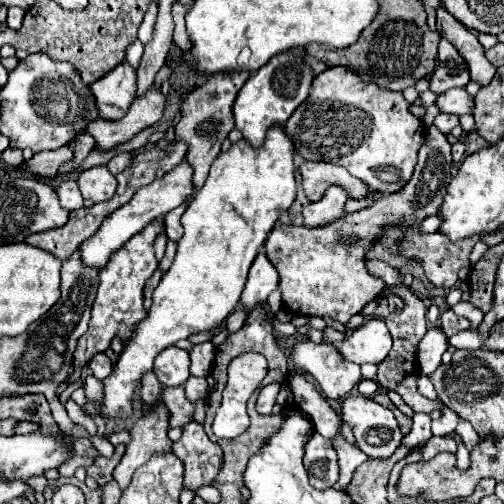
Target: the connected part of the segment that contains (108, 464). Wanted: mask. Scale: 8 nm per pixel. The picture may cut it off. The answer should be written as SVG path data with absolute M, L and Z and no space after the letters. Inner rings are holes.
M118 444L116 450L114 450L114 456L112 458L104 458L104 456L96 456L94 464L88 468L88 476L94 478L100 486L108 484L112 480L112 470L116 468L116 464L122 460L124 456L124 444Z

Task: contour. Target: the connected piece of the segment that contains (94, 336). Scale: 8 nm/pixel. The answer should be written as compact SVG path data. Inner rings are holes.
M156 220L148 224L142 232L132 236L118 252L112 254L106 268L100 272L100 286L92 308L92 318L88 324L88 330L84 336L80 336L72 366L74 370L82 370L88 366L90 358L98 352L104 352L114 336L120 336L122 342L128 340L134 324L138 324L142 318L146 318L146 310L142 306L142 288L144 282L152 276L152 272L158 268L158 260L154 258L152 242L158 236L158 232L164 230L162 224Z

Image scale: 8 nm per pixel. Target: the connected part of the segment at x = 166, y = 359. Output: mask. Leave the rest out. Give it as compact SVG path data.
M168 346L156 356L154 372L164 386L182 386L190 378L190 354Z

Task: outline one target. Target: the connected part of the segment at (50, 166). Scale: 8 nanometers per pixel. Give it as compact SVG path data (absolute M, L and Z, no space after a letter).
M62 146L58 150L48 150L48 152L38 152L30 160L24 160L24 168L30 168L34 176L38 178L54 178L58 172L58 166L64 164L66 160L72 158L72 148Z

